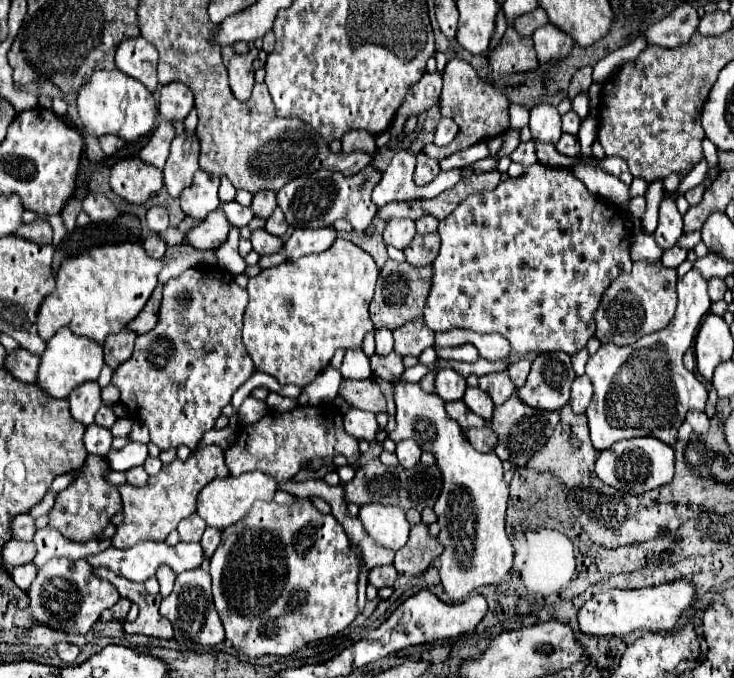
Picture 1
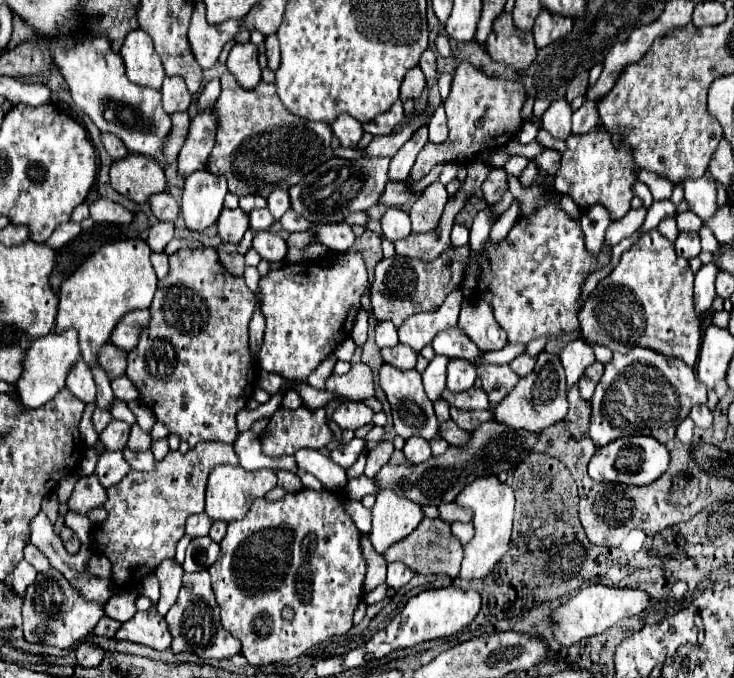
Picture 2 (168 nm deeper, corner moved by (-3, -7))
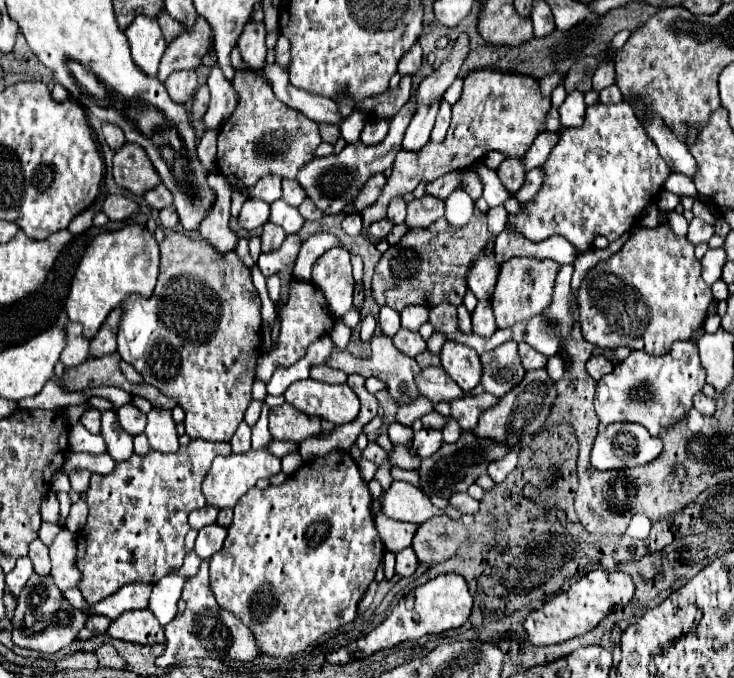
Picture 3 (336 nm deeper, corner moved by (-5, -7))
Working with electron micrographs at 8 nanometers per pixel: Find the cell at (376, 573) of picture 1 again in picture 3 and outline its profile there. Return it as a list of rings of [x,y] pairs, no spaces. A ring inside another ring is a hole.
[[[404,548],[398,556],[396,556],[396,574],[400,578],[408,578],[414,574],[418,566],[418,560],[416,560],[416,554],[412,552],[412,548]]]

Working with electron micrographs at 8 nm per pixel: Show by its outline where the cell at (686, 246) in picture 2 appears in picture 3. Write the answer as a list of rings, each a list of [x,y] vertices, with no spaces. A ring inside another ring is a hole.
[[[694,218],[694,220],[690,222],[690,228],[688,228],[686,238],[688,238],[688,242],[692,242],[694,246],[698,246],[698,244],[702,244],[702,242],[708,242],[708,240],[712,238],[712,234],[714,234],[714,226],[702,222],[700,218]]]

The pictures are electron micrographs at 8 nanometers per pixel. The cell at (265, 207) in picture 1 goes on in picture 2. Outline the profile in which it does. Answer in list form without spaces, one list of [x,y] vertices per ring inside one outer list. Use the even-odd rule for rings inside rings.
[[[276,188],[276,190],[268,196],[268,208],[270,208],[272,216],[274,216],[276,220],[280,220],[282,214],[290,208],[290,194],[288,194],[288,190]]]

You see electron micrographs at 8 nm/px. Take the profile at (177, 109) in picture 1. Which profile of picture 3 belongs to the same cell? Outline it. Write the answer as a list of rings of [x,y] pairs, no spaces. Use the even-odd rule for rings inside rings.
[[[172,72],[166,82],[164,82],[170,98],[176,102],[176,104],[188,104],[198,88],[198,82],[196,82],[196,72]]]

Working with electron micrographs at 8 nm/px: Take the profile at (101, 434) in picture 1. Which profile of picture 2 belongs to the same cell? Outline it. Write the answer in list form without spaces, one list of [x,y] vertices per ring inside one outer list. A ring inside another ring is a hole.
[[[114,418],[98,438],[102,440],[106,450],[122,450],[126,446],[126,442],[128,442],[130,428],[132,426],[128,422]]]

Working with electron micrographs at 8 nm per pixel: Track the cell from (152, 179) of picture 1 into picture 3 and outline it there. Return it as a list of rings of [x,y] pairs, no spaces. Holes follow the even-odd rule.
[[[126,142],[114,154],[114,182],[132,194],[144,194],[144,190],[156,188],[162,180],[146,152],[138,144]]]

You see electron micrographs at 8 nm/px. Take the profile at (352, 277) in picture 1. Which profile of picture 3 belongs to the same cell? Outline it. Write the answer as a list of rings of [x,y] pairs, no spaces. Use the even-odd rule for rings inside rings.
[[[292,280],[288,290],[288,302],[280,304],[280,336],[268,352],[264,352],[256,364],[256,380],[268,382],[276,368],[288,368],[296,364],[308,350],[308,346],[320,340],[324,334],[330,334],[334,328],[334,316],[328,314],[328,304],[320,288],[306,280]]]

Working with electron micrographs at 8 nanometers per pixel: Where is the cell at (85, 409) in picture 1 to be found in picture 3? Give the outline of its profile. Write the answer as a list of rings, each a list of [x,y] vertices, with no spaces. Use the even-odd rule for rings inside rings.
[[[66,322],[66,332],[68,332],[68,348],[64,348],[60,360],[66,368],[76,368],[80,366],[84,360],[88,360],[90,356],[90,344],[88,340],[84,340],[80,328],[76,328],[76,324],[68,324]]]

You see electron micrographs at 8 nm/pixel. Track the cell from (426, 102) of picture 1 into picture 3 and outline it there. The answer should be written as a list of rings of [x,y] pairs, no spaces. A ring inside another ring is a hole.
[[[414,44],[412,50],[406,54],[404,60],[400,60],[400,66],[398,66],[398,74],[400,76],[414,76],[422,66],[422,48],[420,44]]]

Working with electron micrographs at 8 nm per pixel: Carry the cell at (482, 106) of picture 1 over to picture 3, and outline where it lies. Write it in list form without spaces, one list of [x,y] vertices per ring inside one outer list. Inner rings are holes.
[[[472,70],[464,78],[464,88],[460,100],[452,106],[452,124],[442,144],[426,144],[420,152],[398,152],[392,174],[380,200],[362,212],[364,230],[382,218],[386,218],[386,208],[390,200],[410,196],[420,182],[432,182],[452,170],[466,170],[480,162],[490,150],[504,152],[506,156],[524,156],[534,138],[544,132],[544,116],[550,110],[550,98],[540,94],[538,82],[530,76],[506,74],[500,70]]]

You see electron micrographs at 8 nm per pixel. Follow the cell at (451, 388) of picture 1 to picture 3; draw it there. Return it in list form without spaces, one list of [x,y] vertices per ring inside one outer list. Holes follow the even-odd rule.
[[[446,342],[442,346],[440,354],[442,368],[448,372],[448,376],[464,390],[470,392],[478,382],[482,374],[482,364],[476,352],[464,344],[452,344]]]

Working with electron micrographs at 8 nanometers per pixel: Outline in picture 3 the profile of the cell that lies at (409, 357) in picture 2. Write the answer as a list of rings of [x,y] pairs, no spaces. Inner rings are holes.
[[[404,328],[398,330],[398,334],[392,338],[392,342],[402,354],[412,356],[412,358],[416,358],[418,354],[422,354],[426,350],[426,342],[422,340],[422,336],[418,332],[408,332]]]

